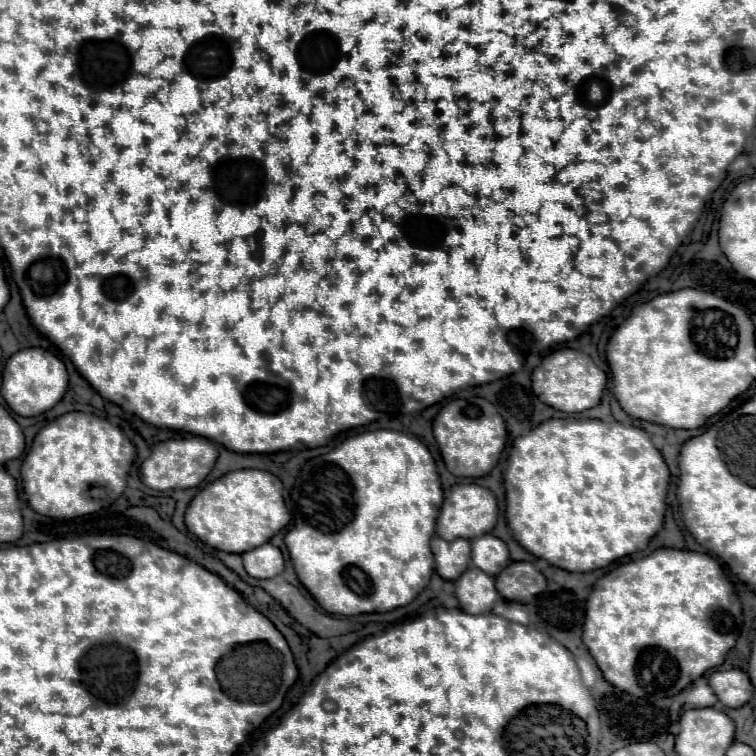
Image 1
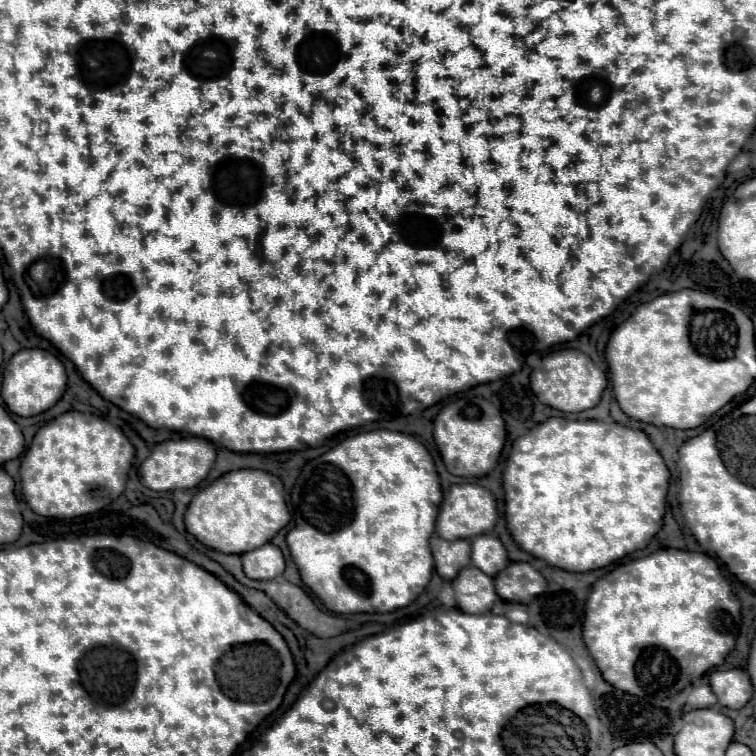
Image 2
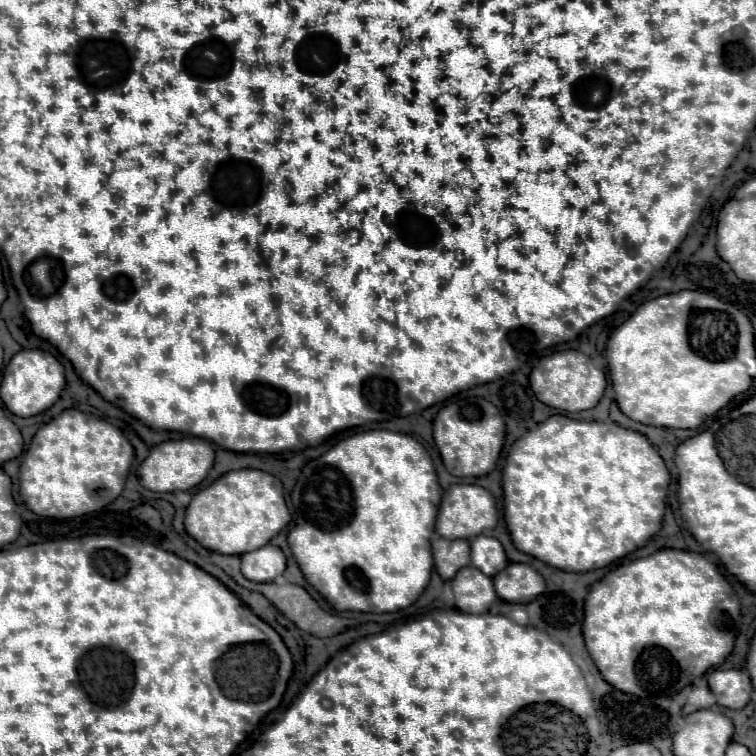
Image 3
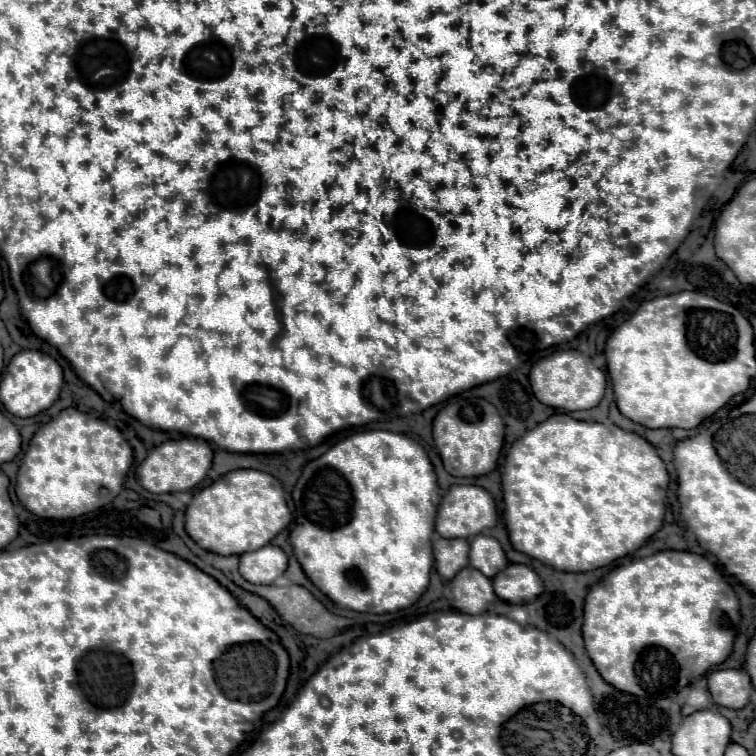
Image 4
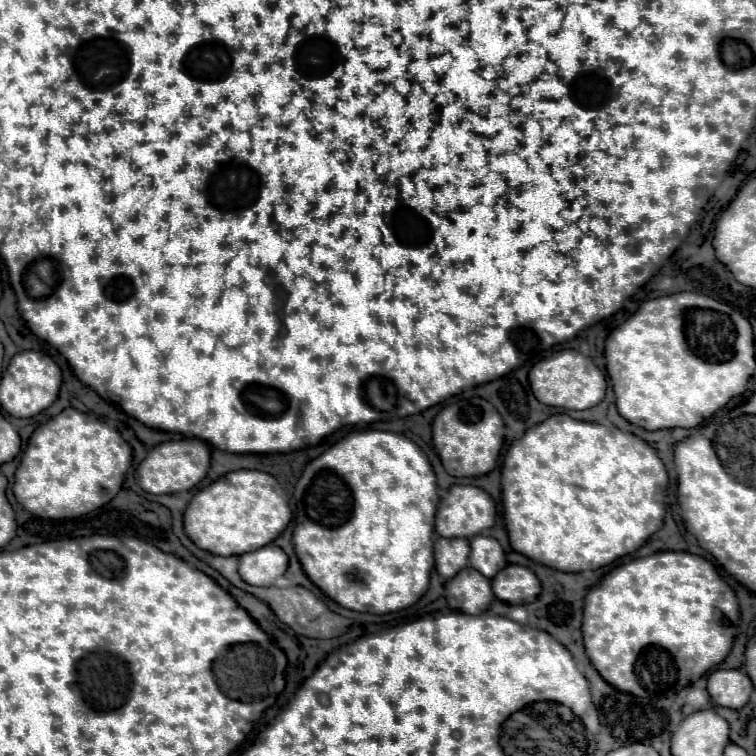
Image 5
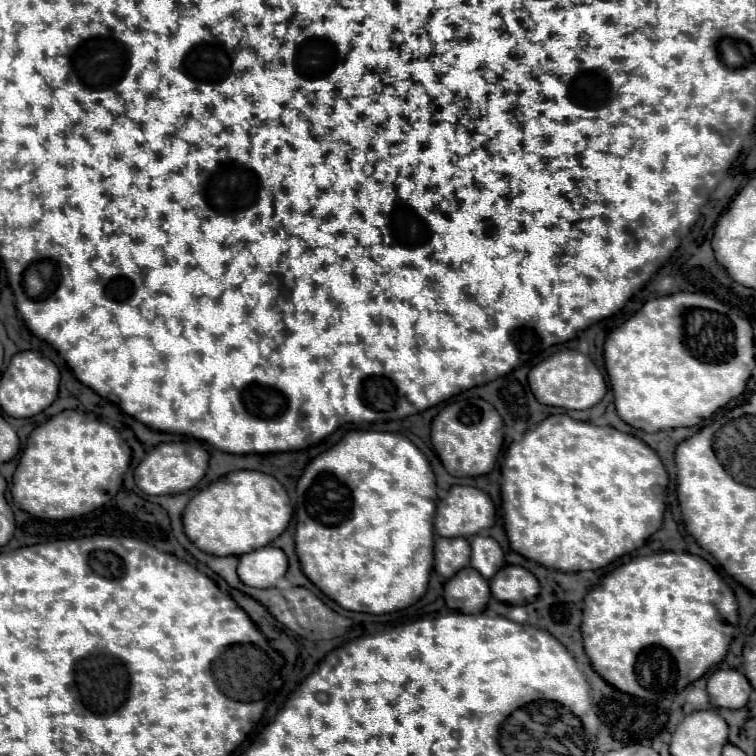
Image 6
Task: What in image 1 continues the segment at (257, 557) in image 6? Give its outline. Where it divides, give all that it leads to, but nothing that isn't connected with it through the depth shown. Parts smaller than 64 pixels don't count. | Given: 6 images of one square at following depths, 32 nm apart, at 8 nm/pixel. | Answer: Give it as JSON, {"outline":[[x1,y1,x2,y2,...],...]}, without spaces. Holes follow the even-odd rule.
{"outline":[[262,544,260,548,254,548,250,552,242,554,244,568,252,578,274,578,284,570,284,558,282,552,268,544]]}

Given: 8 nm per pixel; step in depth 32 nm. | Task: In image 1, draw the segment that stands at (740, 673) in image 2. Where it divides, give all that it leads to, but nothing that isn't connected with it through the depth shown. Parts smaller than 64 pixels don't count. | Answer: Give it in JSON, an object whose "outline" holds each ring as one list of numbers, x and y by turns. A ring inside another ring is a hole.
{"outline":[[732,668,726,672,714,672,710,676,710,686,718,700,728,708,740,708,754,696,754,686,746,672]]}

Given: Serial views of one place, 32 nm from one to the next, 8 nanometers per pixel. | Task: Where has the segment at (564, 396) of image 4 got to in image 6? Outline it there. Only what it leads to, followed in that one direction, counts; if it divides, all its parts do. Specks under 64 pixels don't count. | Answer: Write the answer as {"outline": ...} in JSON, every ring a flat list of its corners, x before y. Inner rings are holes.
{"outline":[[560,350,548,356,546,360,538,362,528,372,528,384,532,394,540,404,558,406,566,410,586,410,596,406,606,394,606,382,602,372,594,366,594,362,580,354,578,350]]}

